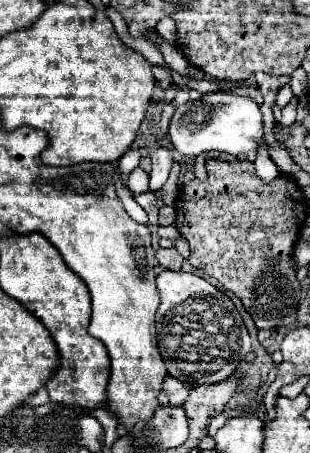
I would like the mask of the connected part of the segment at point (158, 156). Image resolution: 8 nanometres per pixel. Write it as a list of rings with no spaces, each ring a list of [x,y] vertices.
[[[161,146],[159,150],[153,150],[151,152],[151,162],[153,162],[153,168],[149,172],[149,190],[157,192],[165,184],[165,180],[169,176],[169,170],[173,166],[171,150],[165,148],[165,146]]]

